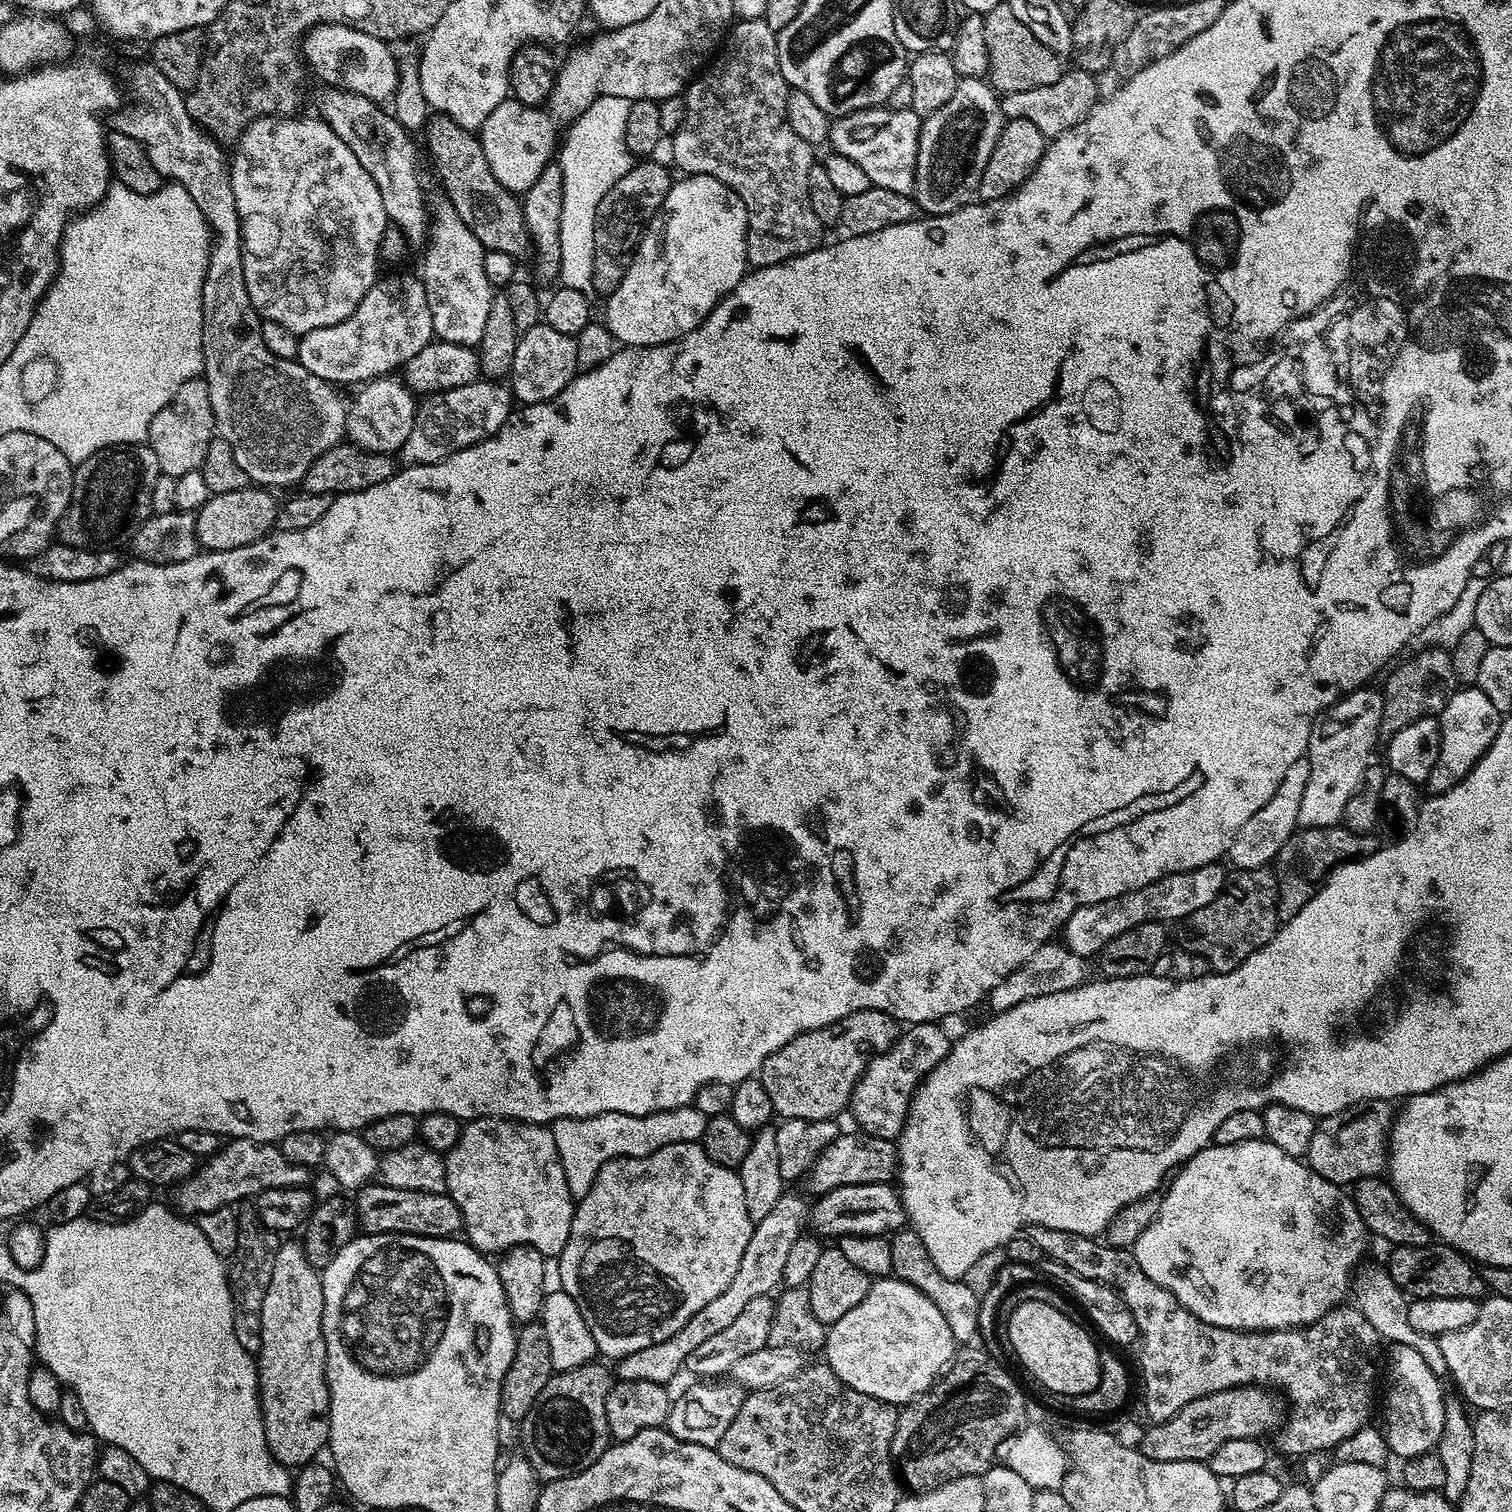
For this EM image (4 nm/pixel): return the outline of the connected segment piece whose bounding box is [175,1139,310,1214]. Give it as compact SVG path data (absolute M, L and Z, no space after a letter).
M229 1139L213 1156L207 1157L191 1176L181 1180L175 1207L184 1214L199 1214L236 1206L239 1200L255 1198L271 1188L302 1188L309 1182L309 1169L291 1164L276 1144L256 1144L253 1140Z

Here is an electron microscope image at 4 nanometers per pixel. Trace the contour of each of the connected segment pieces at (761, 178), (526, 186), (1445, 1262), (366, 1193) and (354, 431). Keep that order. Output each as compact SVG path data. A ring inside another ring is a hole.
M763 18L737 19L719 49L720 57L718 52L711 61L712 69L703 73L705 88L700 78L687 85L684 121L672 136L674 165L681 168L681 173L713 176L728 188L733 188L738 198L742 198L748 211L746 254L752 268L781 264L795 256L813 252L822 244L822 225L810 206L808 193L808 171L814 162L814 148L794 134L786 118L786 98L790 89L778 66L776 34Z
M509 98L494 106L490 118L486 118L478 130L480 145L482 150L486 150L486 162L490 162L494 178L498 178L506 190L517 194L528 192L557 151L556 120L544 110L543 107L521 104L519 100Z
M1443 1242L1402 1244L1393 1247L1392 1256L1386 1260L1386 1271L1392 1276L1393 1282L1405 1294L1417 1300L1441 1296L1479 1301L1485 1295L1484 1280L1475 1270L1469 1257Z
M379 1182L361 1189L354 1201L359 1227L368 1234L398 1234L399 1236L429 1236L452 1238L461 1231L462 1221L458 1206L451 1196L439 1192L426 1194L414 1190L398 1190ZM457 1231L457 1232L456 1232Z
M396 374L378 376L375 380L367 381L357 392L360 393L356 401L351 401L348 410L347 439L357 448L364 448L368 452L399 453L406 438L410 438L410 430L414 430L417 397Z

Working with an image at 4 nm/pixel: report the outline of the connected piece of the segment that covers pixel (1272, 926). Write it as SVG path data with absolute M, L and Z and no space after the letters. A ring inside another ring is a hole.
M1271 867L1242 868L1225 879L1224 889L1202 910L1184 917L1180 928L1180 944L1188 952L1201 956L1211 971L1223 974L1234 970L1250 954L1276 935L1276 874Z

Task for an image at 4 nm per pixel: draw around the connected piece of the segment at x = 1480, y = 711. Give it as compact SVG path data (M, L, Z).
M1460 686L1448 697L1438 713L1440 721L1440 753L1430 777L1433 793L1450 790L1480 761L1484 751L1494 742L1500 729L1502 712L1477 686Z

